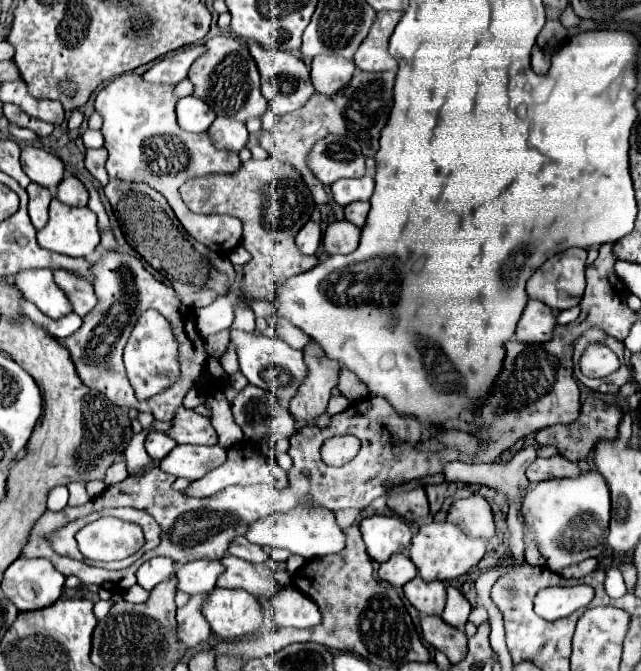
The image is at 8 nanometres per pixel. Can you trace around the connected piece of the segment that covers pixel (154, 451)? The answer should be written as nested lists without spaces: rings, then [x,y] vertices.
[[[150,432],[146,438],[146,450],[154,462],[160,462],[164,456],[168,456],[178,444],[166,436],[166,432]]]

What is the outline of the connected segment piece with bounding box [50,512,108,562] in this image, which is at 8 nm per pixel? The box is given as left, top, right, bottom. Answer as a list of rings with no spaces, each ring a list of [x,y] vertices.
[[[92,512],[92,514],[88,514],[88,516],[80,518],[80,520],[70,522],[68,526],[60,528],[58,532],[54,532],[54,534],[50,536],[54,552],[58,552],[60,556],[68,556],[68,558],[74,558],[74,560],[88,562],[88,560],[80,554],[80,550],[78,550],[78,544],[76,544],[76,538],[74,538],[74,536],[76,536],[76,532],[78,532],[80,528],[84,528],[86,524],[90,524],[92,520],[98,520],[98,518],[102,518],[102,516],[108,516],[108,512]]]

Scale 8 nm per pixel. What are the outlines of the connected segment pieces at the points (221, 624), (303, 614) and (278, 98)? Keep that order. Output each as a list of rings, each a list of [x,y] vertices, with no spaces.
[[[214,588],[204,606],[204,616],[222,640],[242,640],[262,626],[262,606],[244,590]]]
[[[298,588],[280,590],[270,604],[274,608],[276,626],[306,628],[306,626],[316,626],[322,620],[322,614],[316,608],[316,602],[304,596]]]
[[[248,42],[248,50],[250,50],[254,62],[258,64],[262,94],[264,94],[270,110],[274,110],[278,116],[284,116],[288,112],[302,108],[310,100],[310,96],[314,94],[314,86],[310,82],[310,70],[300,58],[296,58],[294,54],[288,54],[284,50],[268,50],[256,42]]]

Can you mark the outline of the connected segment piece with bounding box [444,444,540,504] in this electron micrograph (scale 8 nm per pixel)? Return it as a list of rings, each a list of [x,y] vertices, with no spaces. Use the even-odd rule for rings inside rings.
[[[530,444],[522,448],[508,464],[468,464],[468,462],[448,462],[444,466],[444,478],[448,482],[466,482],[476,486],[488,486],[500,490],[508,496],[508,502],[522,502],[524,492],[530,488],[526,478],[526,468],[538,458],[540,444]]]

